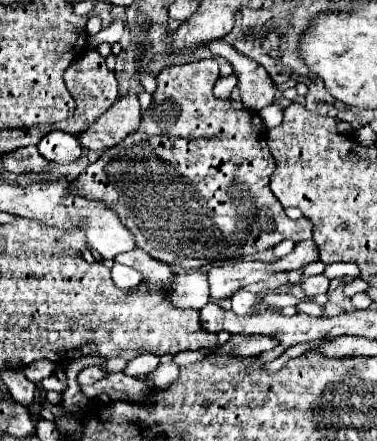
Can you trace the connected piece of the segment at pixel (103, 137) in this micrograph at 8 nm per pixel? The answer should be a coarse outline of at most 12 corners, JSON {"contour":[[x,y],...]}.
{"contour":[[134,95],[120,97],[78,141],[104,151],[138,131]]}

